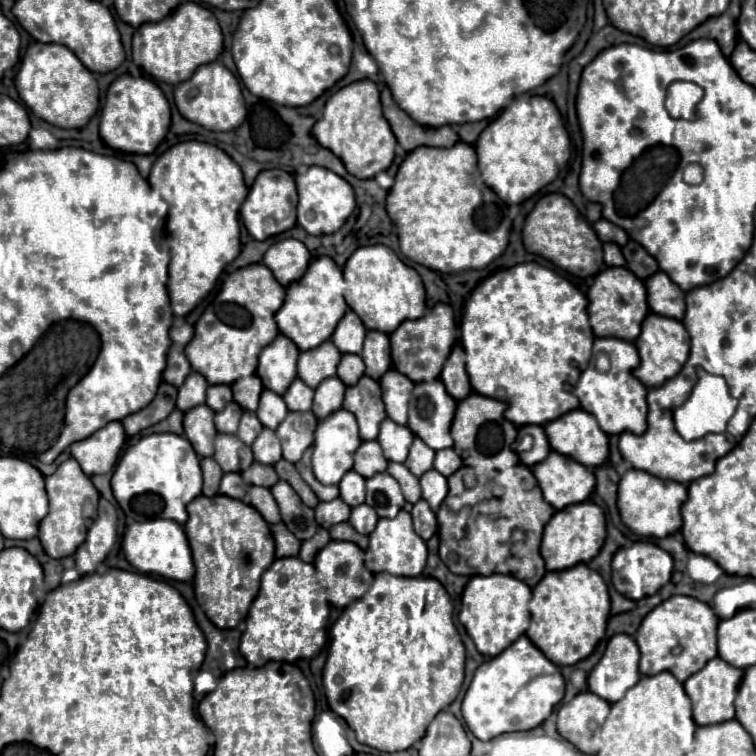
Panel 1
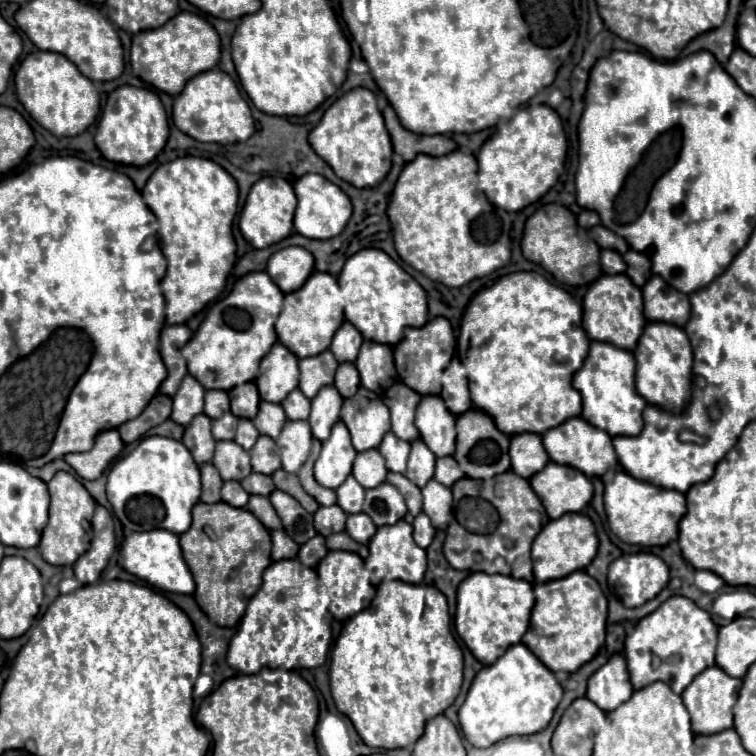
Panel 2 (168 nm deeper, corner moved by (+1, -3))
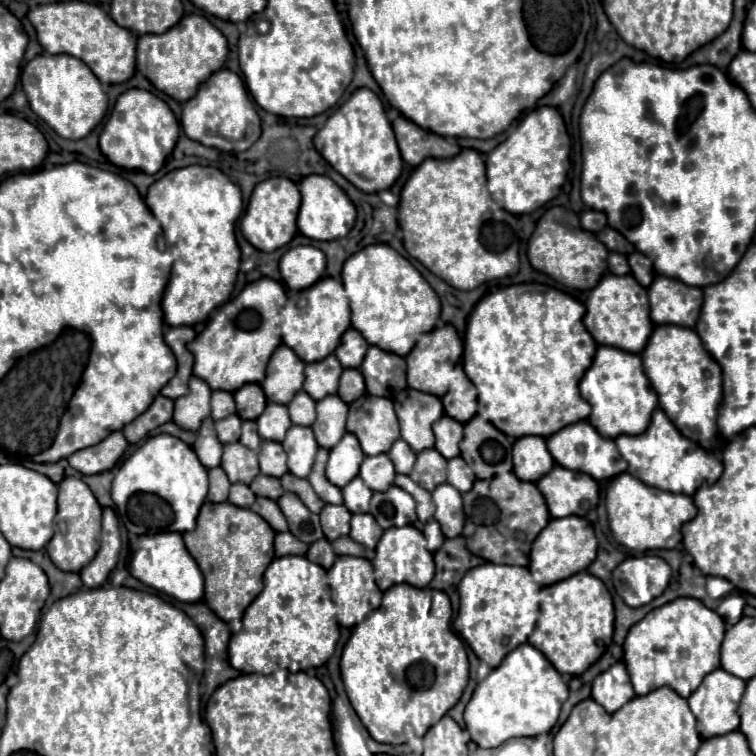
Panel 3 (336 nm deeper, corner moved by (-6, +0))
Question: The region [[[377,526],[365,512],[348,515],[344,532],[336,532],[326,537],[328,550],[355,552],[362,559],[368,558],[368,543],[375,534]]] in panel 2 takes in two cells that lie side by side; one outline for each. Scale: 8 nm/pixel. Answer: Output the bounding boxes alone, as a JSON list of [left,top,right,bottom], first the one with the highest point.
[[345,512,377,545],[326,531,368,559]]

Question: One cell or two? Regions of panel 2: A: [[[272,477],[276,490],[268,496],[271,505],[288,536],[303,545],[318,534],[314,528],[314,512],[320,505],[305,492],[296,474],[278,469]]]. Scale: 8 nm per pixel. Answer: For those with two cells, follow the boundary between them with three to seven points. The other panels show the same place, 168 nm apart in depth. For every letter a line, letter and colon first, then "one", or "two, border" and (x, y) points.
A: two, border (276, 489), (286, 491), (306, 511), (313, 515)

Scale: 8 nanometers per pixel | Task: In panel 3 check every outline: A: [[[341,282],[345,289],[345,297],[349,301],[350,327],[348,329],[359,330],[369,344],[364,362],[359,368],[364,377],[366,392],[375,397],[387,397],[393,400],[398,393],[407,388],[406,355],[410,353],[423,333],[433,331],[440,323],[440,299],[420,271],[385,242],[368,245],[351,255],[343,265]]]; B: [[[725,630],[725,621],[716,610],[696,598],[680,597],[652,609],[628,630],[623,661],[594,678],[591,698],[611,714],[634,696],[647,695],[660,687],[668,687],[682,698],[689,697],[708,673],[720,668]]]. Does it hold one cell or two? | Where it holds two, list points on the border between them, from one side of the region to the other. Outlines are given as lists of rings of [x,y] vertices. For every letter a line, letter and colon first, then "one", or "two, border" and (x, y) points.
A: two, border (369, 346), (372, 344), (379, 346), (404, 358)
B: two, border (623, 661), (628, 680), (636, 695)

